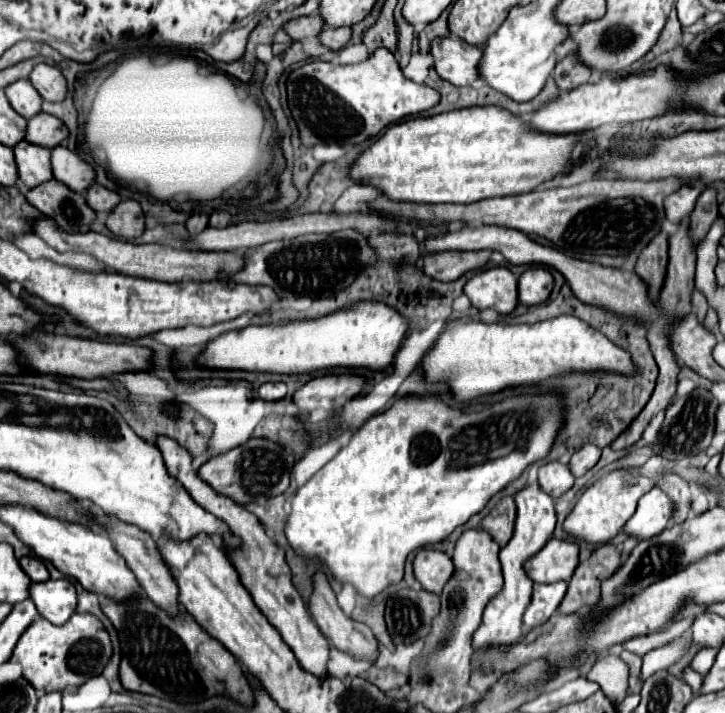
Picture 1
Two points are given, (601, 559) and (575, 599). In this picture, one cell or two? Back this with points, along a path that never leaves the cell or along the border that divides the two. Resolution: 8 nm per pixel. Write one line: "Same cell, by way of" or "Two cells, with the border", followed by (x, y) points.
Same cell, by way of (579, 573), (573, 595)

